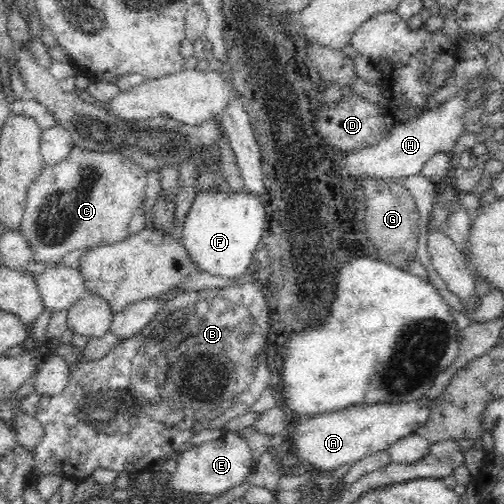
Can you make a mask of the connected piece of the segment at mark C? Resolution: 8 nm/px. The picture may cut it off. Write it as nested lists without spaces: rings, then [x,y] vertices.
[[[74,145],[70,154],[55,165],[45,165],[33,180],[26,193],[26,210],[19,226],[29,247],[33,250],[33,260],[50,267],[62,258],[80,248],[98,248],[106,244],[116,244],[128,237],[128,224],[134,212],[141,208],[146,192],[146,170],[136,161],[124,157],[122,153],[88,150]]]

